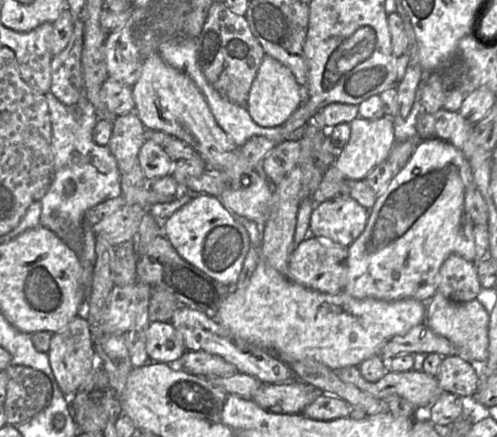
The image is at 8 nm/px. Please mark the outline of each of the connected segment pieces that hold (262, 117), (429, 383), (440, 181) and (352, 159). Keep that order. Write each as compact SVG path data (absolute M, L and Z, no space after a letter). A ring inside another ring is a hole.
M269 55L263 57L253 81L247 102L247 110L253 121L262 127L282 126L307 100L303 87L298 84L289 68Z
M349 366L334 372L343 382L352 384L375 398L386 400L391 396L399 396L416 410L424 412L442 393L436 377L429 376L422 370L393 372L388 369L376 382L366 381L358 366Z
M440 139L421 140L408 163L398 174L394 175L385 192L378 196L374 206L369 210L367 224L362 234L348 246L347 282L343 291L357 299L374 298L384 301L415 299L427 303L437 292L439 270L449 255L456 254L467 261L476 262L478 260L478 248L476 248L473 235L474 223L466 213L464 207L465 191L472 183L470 163L460 149Z
M386 116L374 121L357 117L349 125L351 132L347 145L338 153L334 164L324 173L319 188L312 196L315 206L339 196L344 180L364 180L376 166L387 161L395 143L394 124L391 118Z

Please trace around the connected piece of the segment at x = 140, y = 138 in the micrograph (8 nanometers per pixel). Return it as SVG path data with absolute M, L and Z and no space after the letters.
M135 112L114 119L108 148L121 174L129 172L138 163L137 157L145 141L145 130Z

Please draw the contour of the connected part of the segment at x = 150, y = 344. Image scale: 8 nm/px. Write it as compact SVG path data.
M150 322L146 332L146 352L150 361L170 364L181 358L186 348L170 322Z

